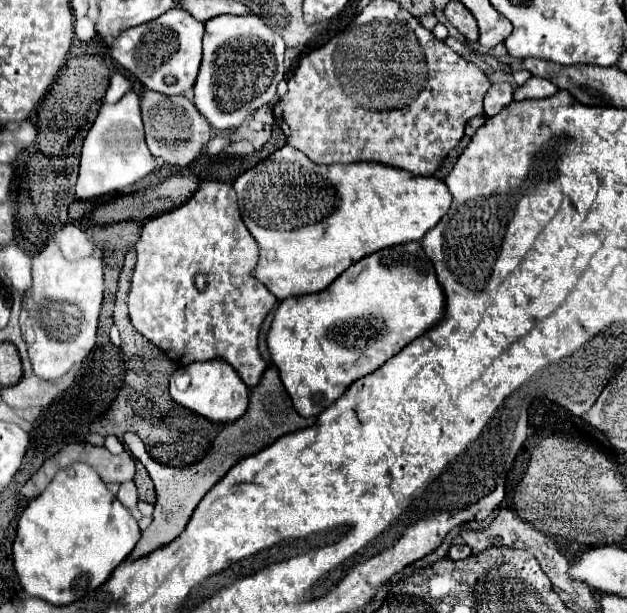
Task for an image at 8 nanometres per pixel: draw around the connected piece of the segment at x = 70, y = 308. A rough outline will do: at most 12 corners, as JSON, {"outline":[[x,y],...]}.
{"outline":[[32,259],[20,327],[36,377],[96,345],[104,261]]}

